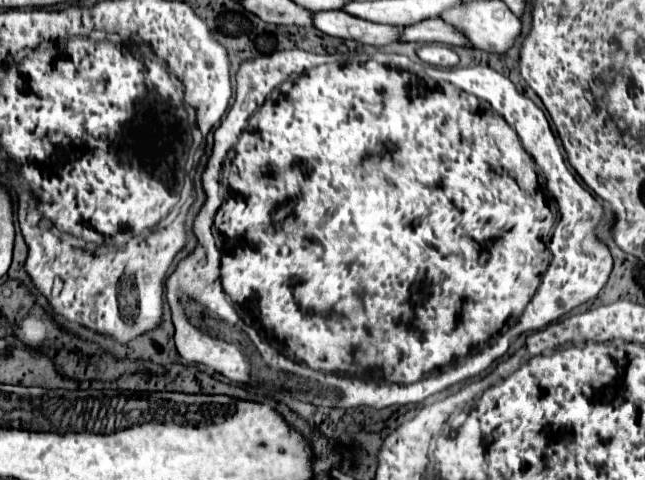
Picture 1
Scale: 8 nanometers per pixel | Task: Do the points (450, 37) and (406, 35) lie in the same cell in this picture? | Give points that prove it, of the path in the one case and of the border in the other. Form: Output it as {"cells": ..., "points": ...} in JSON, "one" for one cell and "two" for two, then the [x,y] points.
{"cells":"one","points":[[428,33]]}

